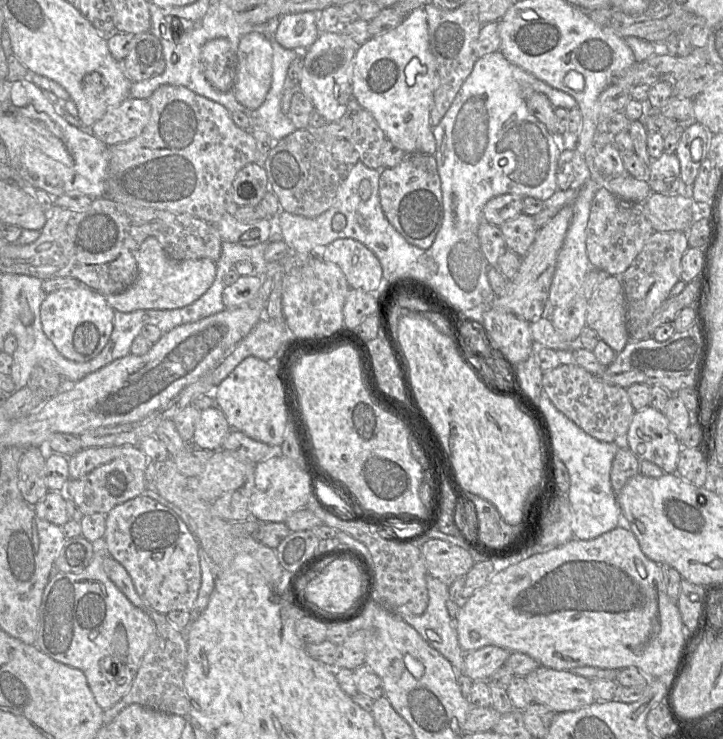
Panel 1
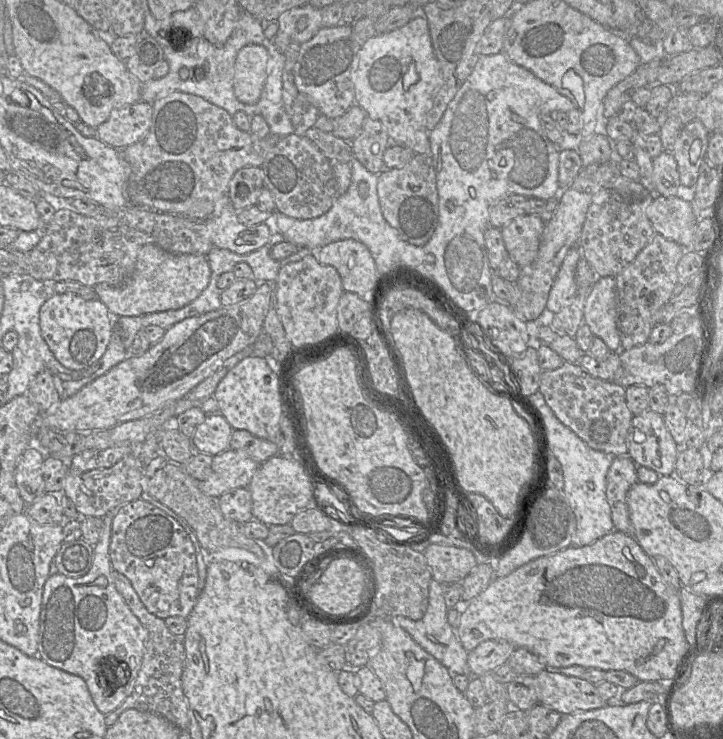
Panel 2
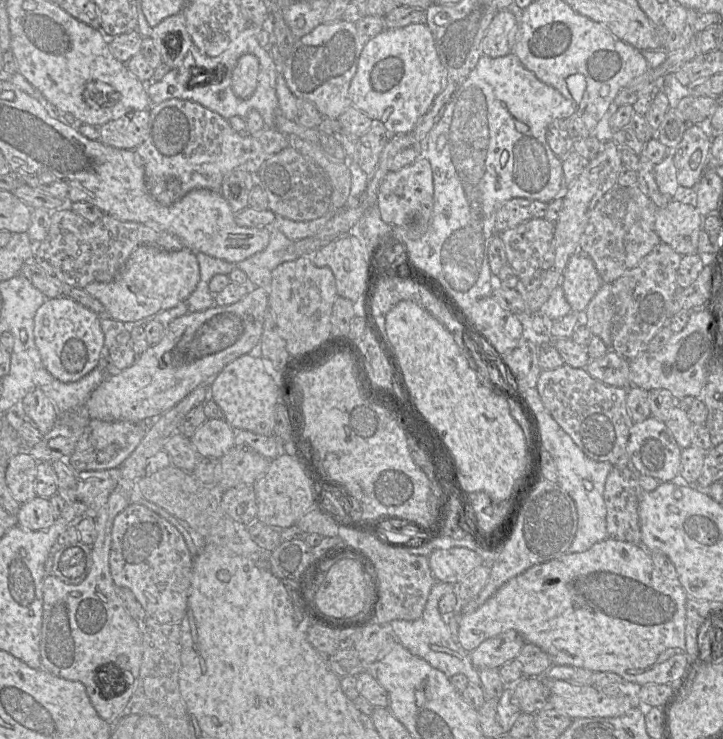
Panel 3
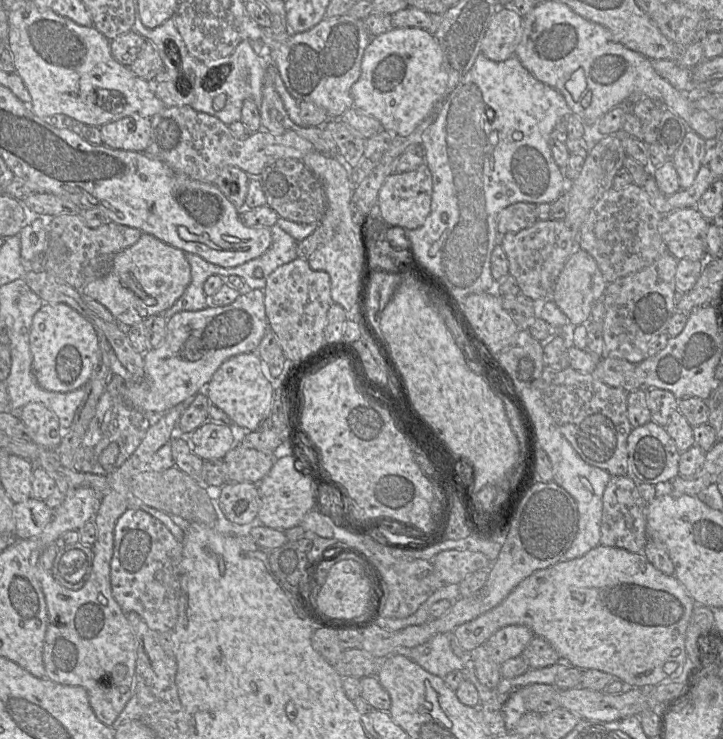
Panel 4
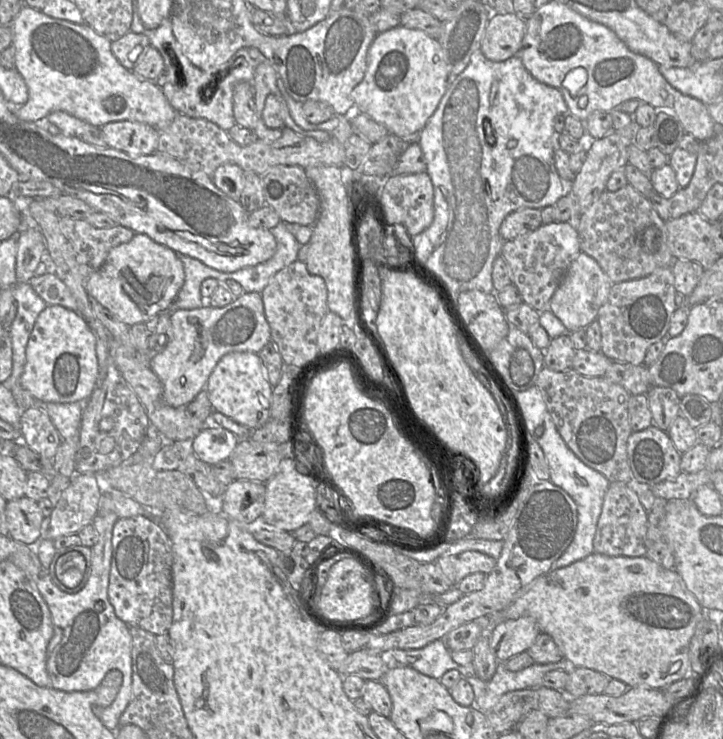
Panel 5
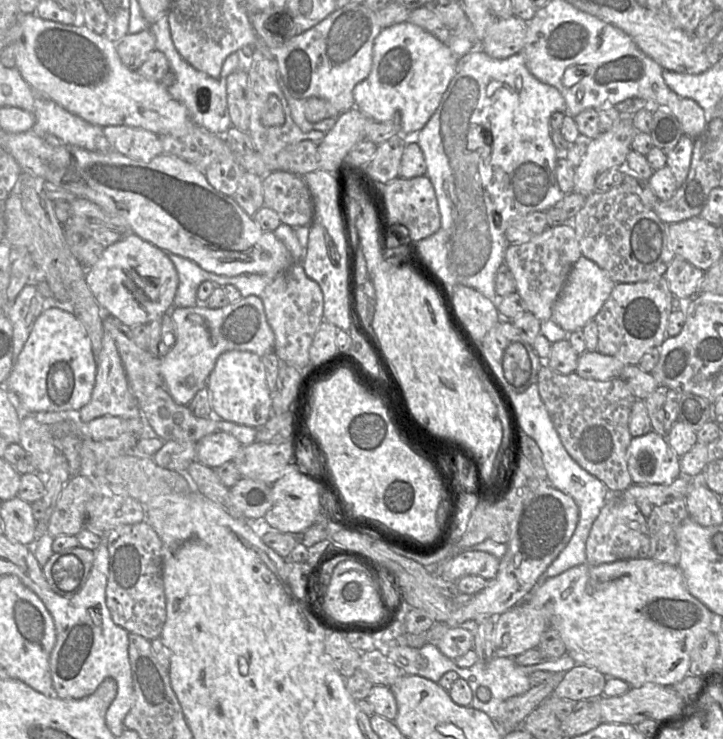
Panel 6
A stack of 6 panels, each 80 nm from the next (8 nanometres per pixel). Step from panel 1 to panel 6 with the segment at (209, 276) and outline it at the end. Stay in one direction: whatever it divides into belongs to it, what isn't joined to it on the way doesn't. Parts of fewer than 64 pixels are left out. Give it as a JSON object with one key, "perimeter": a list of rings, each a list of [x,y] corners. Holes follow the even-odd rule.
{"perimeter":[[[128,233],[108,246],[99,260],[87,268],[86,281],[106,314],[133,327],[170,313],[179,278],[173,262],[162,249],[135,233]]]}

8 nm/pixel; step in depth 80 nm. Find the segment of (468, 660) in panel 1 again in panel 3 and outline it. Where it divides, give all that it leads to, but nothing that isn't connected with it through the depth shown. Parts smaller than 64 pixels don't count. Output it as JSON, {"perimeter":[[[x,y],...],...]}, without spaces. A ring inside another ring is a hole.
{"perimeter":[[[508,630],[484,640],[470,653],[470,660],[477,669],[499,669],[514,660],[525,643],[515,630]]]}

